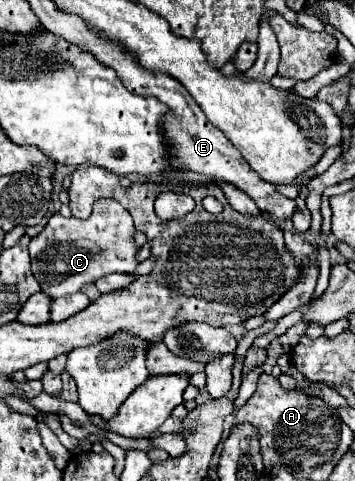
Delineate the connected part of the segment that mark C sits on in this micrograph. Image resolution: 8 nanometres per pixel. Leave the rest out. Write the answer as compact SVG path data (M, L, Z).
M111 198L97 200L87 220L53 214L43 232L29 244L33 276L41 284L41 292L49 298L61 298L113 272L135 276L137 248L133 244L133 234L135 226L131 214Z

